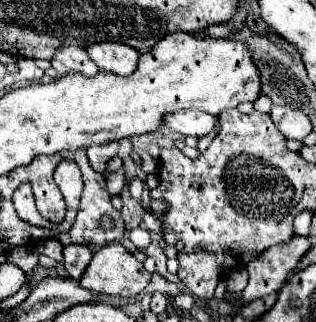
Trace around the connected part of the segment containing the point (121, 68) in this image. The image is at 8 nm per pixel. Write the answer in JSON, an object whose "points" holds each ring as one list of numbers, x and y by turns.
{"points":[[95,43,87,47,87,53,101,71,109,71,121,77,131,75,139,61,139,51,127,47,125,43]]}

